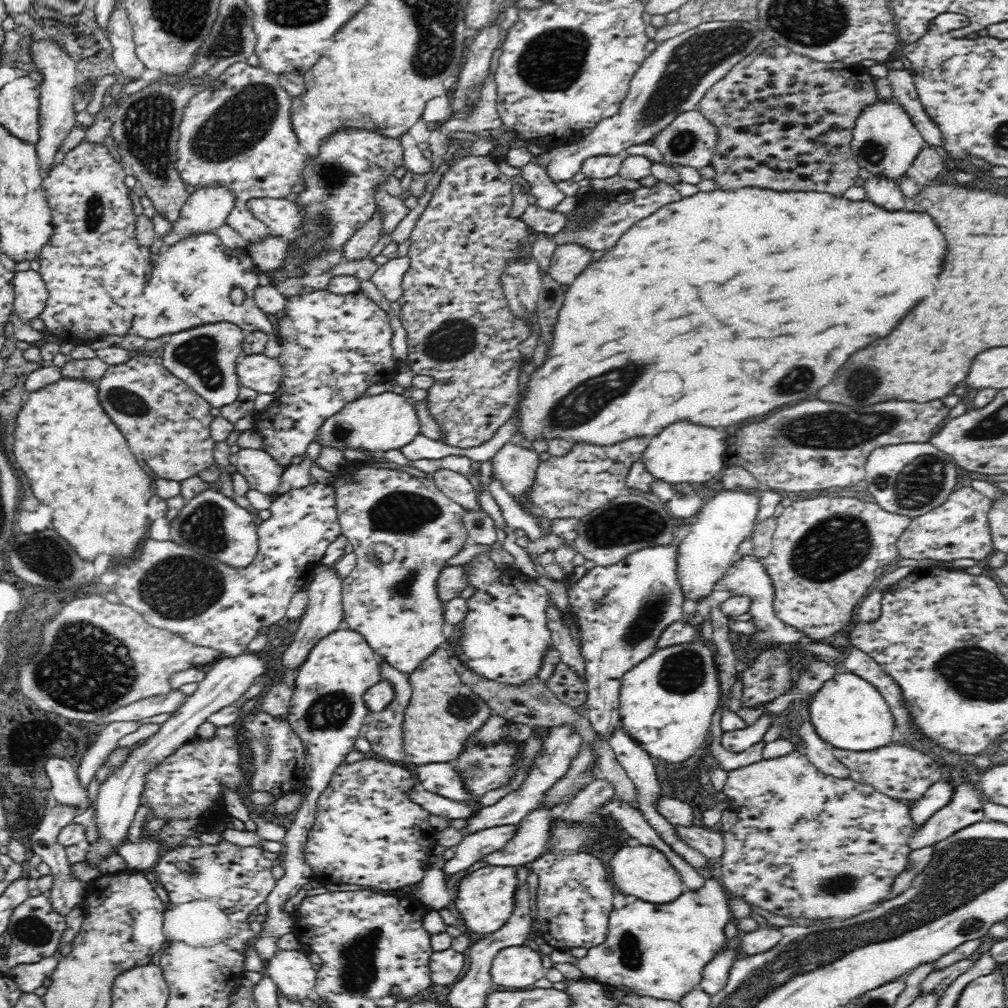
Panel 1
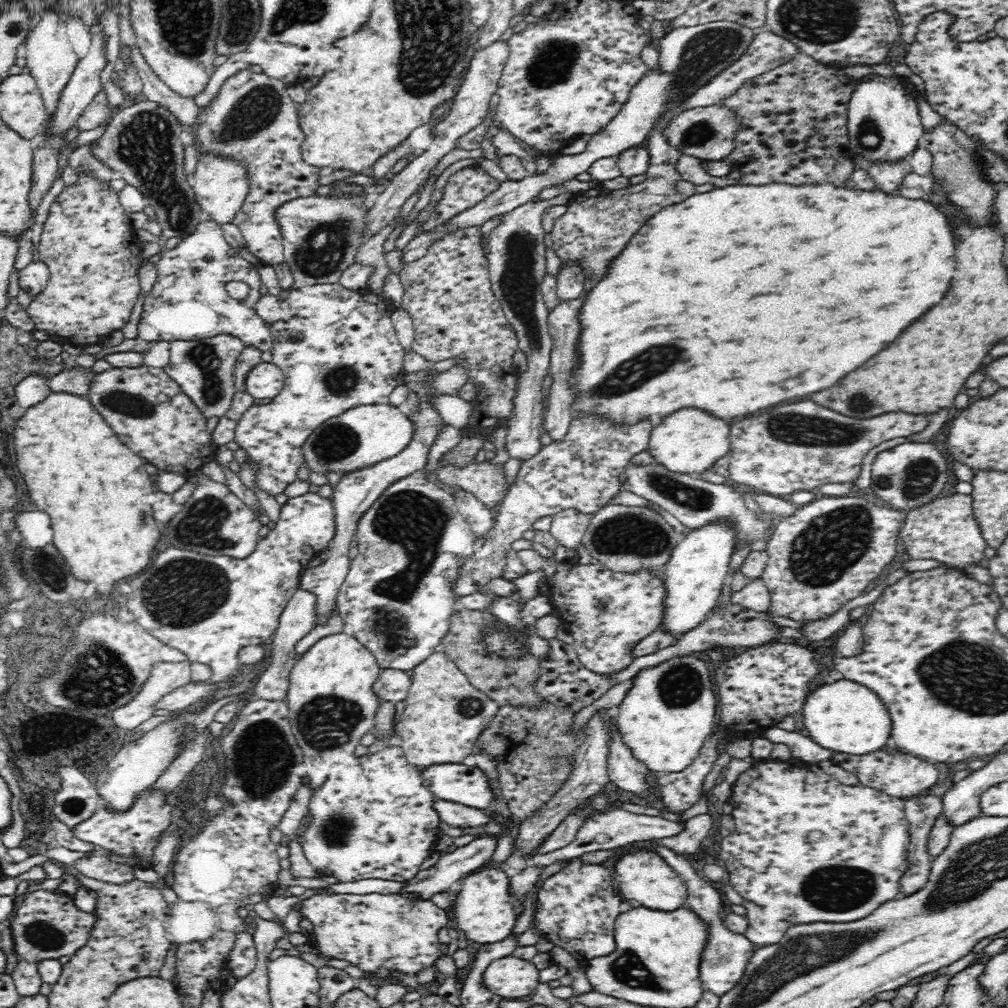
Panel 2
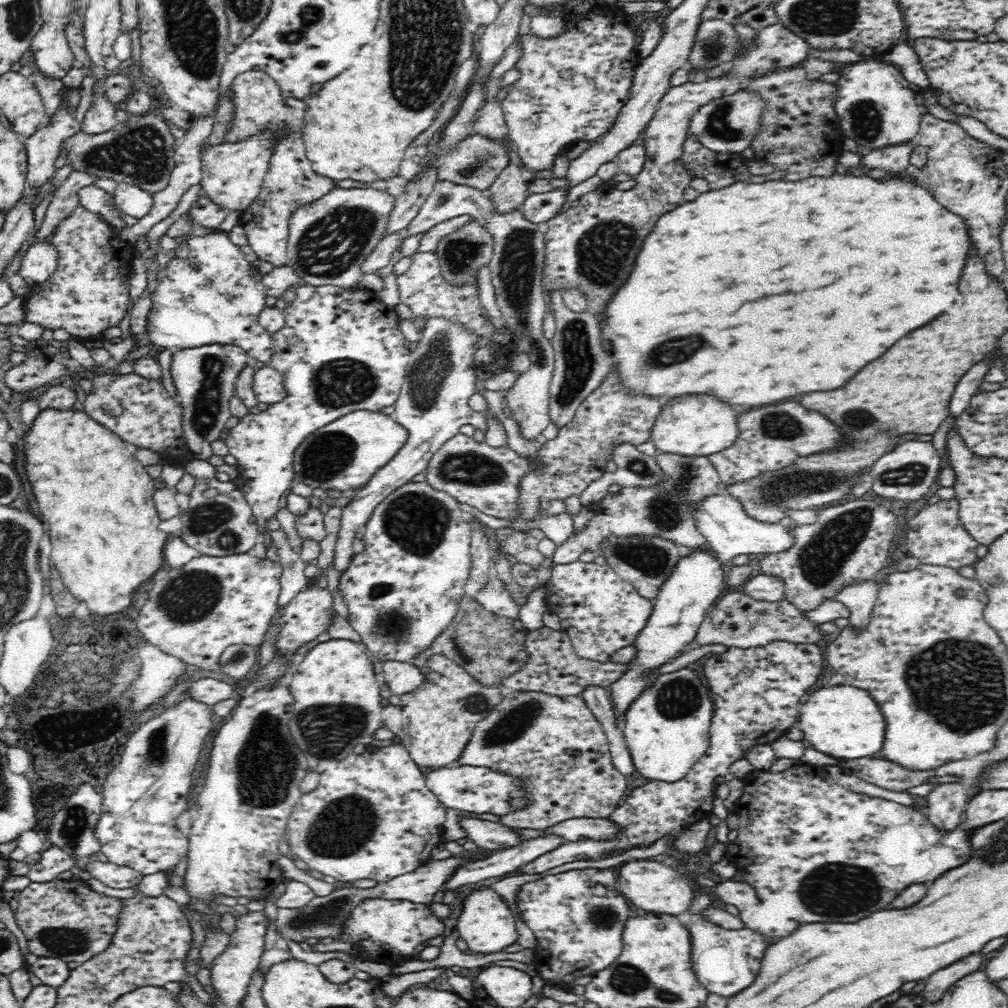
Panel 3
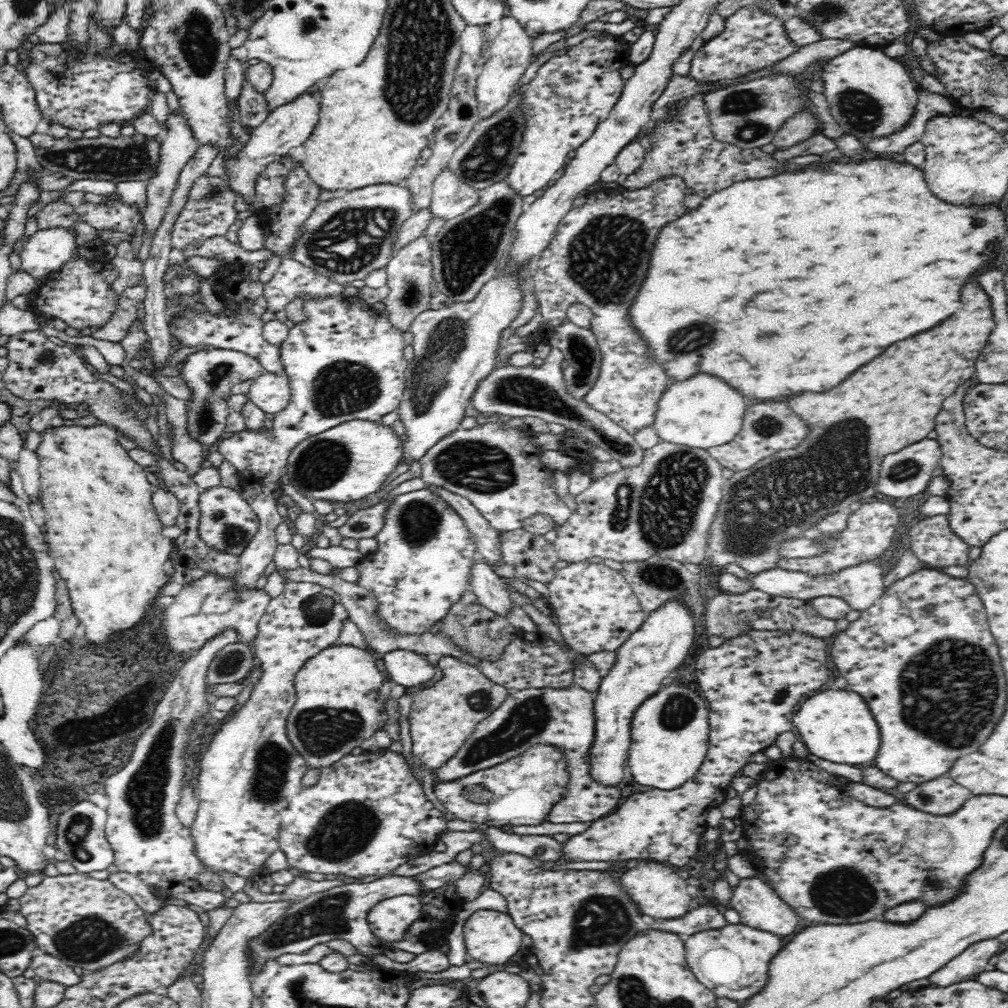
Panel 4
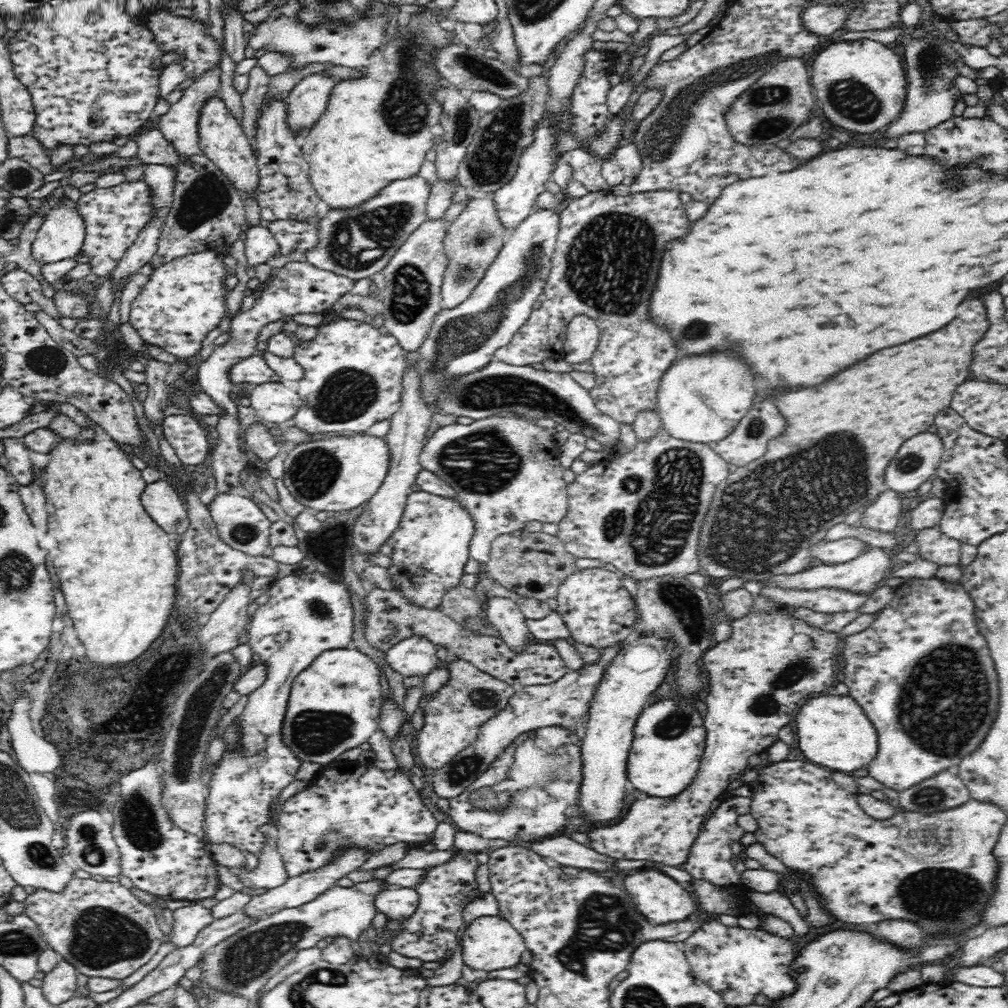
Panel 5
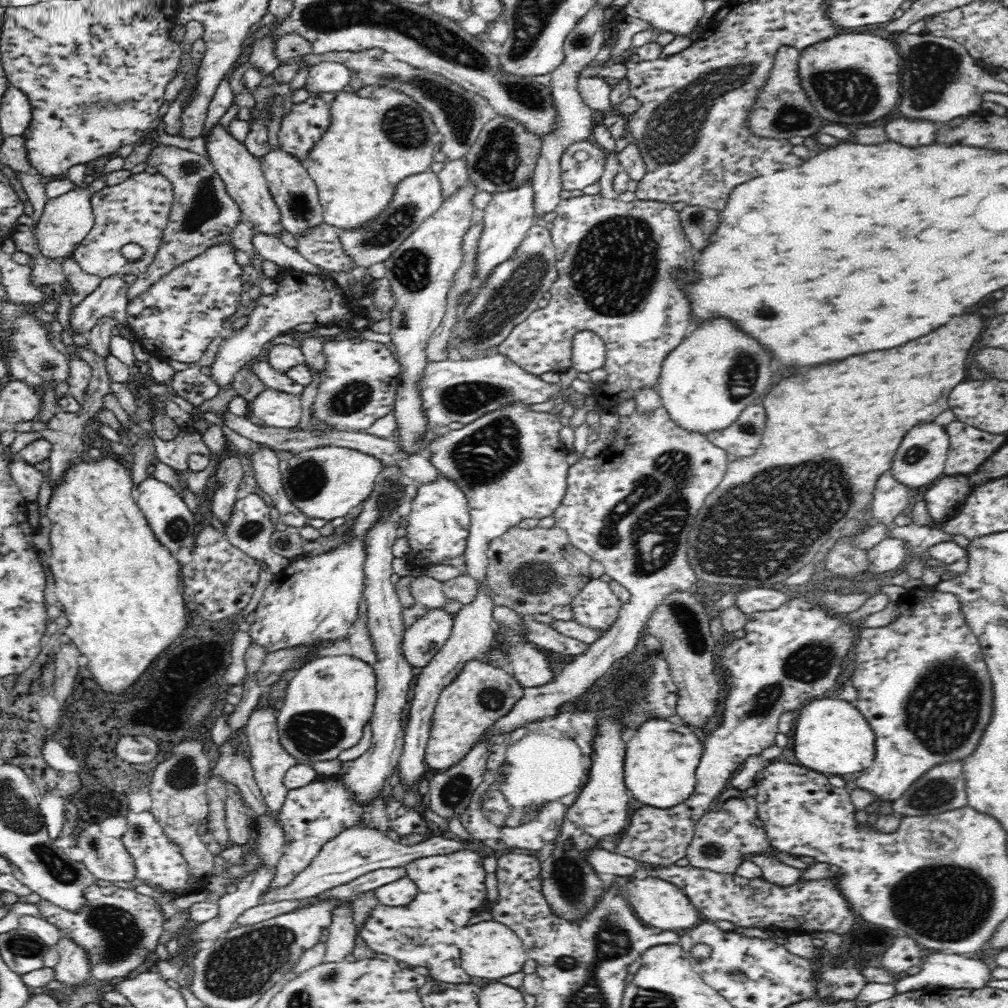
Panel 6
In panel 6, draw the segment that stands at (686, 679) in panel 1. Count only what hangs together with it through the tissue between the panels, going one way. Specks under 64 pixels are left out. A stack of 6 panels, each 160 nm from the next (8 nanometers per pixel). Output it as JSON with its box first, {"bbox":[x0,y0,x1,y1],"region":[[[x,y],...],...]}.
{"bbox":[625,718,703,808],"region":[[[676,718],[644,720],[626,743],[625,785],[630,795],[648,806],[672,808],[686,800],[696,786],[696,769],[703,756],[703,742]]]}

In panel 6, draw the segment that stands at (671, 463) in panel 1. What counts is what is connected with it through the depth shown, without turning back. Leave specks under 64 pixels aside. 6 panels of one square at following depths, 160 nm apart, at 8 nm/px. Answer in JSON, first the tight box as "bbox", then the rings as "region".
{"bbox":[656,318,772,435],"region":[[[714,318],[700,325],[698,330],[696,328],[698,326],[693,326],[684,340],[664,359],[656,389],[667,414],[678,427],[707,435],[733,425],[748,406],[754,405],[766,394],[772,376],[772,358],[756,340],[724,318]]]}

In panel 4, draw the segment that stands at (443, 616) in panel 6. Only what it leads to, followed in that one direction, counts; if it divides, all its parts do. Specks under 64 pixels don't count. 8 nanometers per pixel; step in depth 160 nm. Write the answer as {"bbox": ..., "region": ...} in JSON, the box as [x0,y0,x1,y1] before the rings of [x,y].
{"bbox":[382,649,437,688],"region":[[[395,649],[383,654],[382,670],[390,675],[394,685],[417,688],[437,678],[436,668],[424,655],[410,650]]]}

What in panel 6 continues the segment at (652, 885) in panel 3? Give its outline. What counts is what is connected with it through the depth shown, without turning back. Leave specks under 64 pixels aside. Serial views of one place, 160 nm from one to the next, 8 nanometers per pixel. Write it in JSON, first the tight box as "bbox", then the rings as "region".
{"bbox":[623,876,702,930],"region":[[[648,876],[644,879],[634,879],[629,881],[623,888],[628,894],[628,902],[636,916],[646,925],[654,926],[661,930],[686,930],[690,926],[696,926],[702,918],[696,907],[690,902],[686,894],[671,882],[666,882],[661,878]]]}

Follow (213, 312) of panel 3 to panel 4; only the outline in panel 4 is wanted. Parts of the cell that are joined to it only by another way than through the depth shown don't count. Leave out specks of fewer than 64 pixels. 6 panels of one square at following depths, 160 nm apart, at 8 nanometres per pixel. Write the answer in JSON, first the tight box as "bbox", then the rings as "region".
{"bbox":[167,256,285,376],"region":[[[210,256],[212,260],[220,262],[220,268],[216,272],[218,283],[212,286],[214,294],[222,300],[222,311],[211,313],[202,302],[201,294],[176,294],[167,298],[167,305],[178,307],[180,312],[169,316],[168,326],[172,338],[180,342],[181,346],[213,346],[226,350],[237,350],[249,354],[252,358],[258,359],[264,371],[285,376],[282,359],[279,358],[278,346],[268,342],[263,335],[262,315],[268,311],[268,305],[263,294],[262,282],[251,281],[250,274],[244,274],[244,265],[236,261],[228,261],[219,256]]]}

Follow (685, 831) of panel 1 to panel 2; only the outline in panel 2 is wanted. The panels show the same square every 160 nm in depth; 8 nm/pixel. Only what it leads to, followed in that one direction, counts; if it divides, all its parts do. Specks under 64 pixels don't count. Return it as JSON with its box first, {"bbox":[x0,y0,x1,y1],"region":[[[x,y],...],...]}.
{"bbox":[527,809,685,868],"region":[[[624,809],[608,810],[605,813],[588,817],[585,823],[579,828],[576,838],[557,851],[548,854],[532,854],[527,859],[528,866],[544,868],[550,864],[556,863],[564,858],[576,858],[587,852],[596,852],[596,850],[613,850],[619,846],[626,846],[633,842],[650,841],[652,838],[670,838],[680,834],[685,829],[685,823],[678,821],[670,821],[660,816],[650,816],[644,814],[636,814]]]}

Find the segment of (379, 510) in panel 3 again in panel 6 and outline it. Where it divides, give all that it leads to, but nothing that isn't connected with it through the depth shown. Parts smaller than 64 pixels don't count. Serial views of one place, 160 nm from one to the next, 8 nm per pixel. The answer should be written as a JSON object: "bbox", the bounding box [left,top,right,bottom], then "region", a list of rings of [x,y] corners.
{"bbox":[403,476,471,569],"region":[[[440,476],[436,482],[418,486],[417,494],[411,500],[410,506],[403,529],[406,543],[410,547],[405,555],[409,566],[413,569],[429,568],[436,564],[446,564],[448,559],[464,554],[471,518],[466,497],[456,483]]]}

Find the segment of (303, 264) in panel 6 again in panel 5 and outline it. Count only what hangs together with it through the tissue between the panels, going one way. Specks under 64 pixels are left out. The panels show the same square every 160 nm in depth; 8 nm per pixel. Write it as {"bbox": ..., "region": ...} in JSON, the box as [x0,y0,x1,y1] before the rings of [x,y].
{"bbox":[242,225,279,266],"region":[[[247,225],[242,234],[247,266],[267,262],[274,254],[279,254],[279,244],[270,229],[261,225]]]}

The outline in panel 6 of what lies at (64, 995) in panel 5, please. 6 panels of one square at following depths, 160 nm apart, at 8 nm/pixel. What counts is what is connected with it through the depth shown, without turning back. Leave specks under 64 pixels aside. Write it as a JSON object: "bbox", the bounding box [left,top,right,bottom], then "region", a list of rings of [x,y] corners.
{"bbox":[53,936,90,987],"region":[[[64,936],[60,937],[58,946],[59,960],[58,964],[53,966],[54,980],[60,982],[62,987],[82,985],[90,975],[86,951]]]}

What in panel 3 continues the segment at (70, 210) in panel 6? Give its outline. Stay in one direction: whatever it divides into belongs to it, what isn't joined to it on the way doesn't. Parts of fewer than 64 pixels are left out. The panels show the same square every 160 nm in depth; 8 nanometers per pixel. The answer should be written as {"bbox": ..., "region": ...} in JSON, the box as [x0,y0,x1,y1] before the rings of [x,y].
{"bbox":[19,241,58,286],"region":[[[38,241],[21,258],[19,275],[29,286],[46,282],[57,270],[58,253],[49,243]]]}

